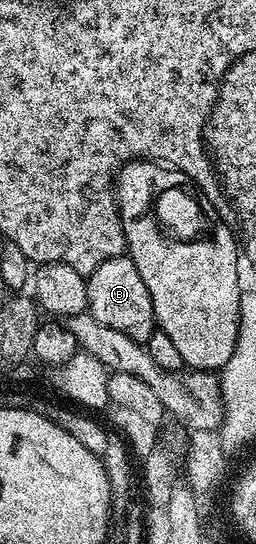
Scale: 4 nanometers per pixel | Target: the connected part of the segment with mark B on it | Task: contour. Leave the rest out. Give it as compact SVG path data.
M128 255L112 257L99 263L99 267L95 267L95 271L88 274L86 291L87 311L99 323L121 331L128 339L140 343L149 342L155 332L157 316L153 310L151 295L139 276L139 271L135 271L135 263Z

